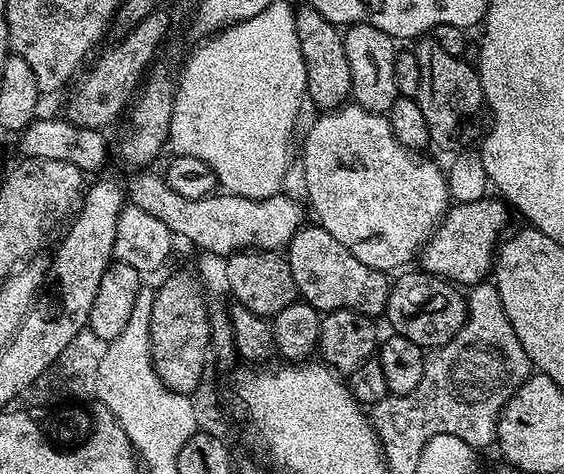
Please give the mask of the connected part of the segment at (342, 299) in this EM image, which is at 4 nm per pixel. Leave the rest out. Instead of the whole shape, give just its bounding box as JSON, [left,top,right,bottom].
[287,226,390,318]

